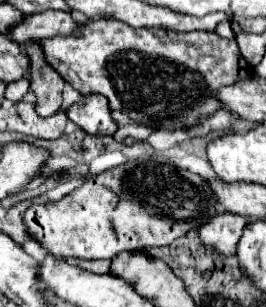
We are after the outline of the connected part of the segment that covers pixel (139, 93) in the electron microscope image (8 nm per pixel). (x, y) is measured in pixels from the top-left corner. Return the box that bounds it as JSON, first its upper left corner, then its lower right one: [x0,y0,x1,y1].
[40,20,240,130]

